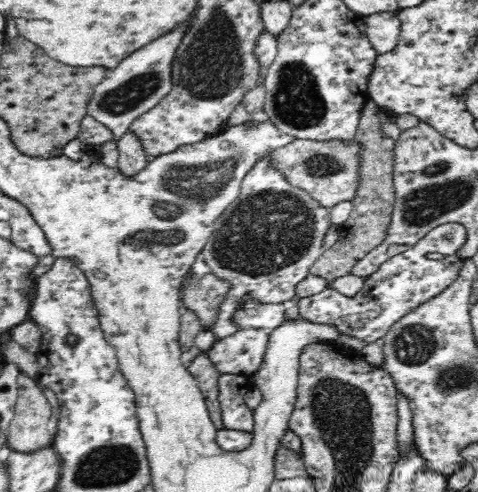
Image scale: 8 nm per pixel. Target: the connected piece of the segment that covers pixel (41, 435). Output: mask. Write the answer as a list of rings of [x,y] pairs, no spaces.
[[[20,372],[15,416],[7,431],[7,446],[14,452],[30,454],[53,442],[48,433],[52,406],[33,377]]]

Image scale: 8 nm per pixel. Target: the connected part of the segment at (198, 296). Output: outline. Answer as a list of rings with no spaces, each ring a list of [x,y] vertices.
[[[189,273],[186,274],[182,284],[181,305],[194,311],[198,315],[198,322],[202,323],[202,328],[208,329],[217,319],[219,306],[226,298],[230,283],[208,273],[197,282],[196,286],[192,285],[192,277]]]

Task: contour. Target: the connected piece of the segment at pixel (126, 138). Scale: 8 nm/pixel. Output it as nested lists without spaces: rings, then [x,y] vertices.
[[[126,131],[117,140],[117,149],[119,159],[117,166],[124,175],[132,176],[141,171],[149,162],[146,157],[146,149],[142,148],[140,138],[134,136],[134,133]]]

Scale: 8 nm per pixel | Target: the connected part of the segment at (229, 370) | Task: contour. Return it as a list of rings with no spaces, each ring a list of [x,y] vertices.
[[[238,329],[230,336],[217,339],[206,352],[221,374],[251,375],[262,364],[268,339],[267,330]]]

